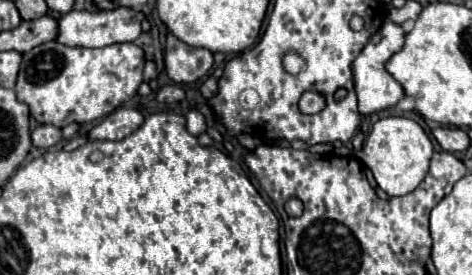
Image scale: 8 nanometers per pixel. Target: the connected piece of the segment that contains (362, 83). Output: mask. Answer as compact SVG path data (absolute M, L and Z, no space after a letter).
M385 19L383 27L371 37L371 41L365 45L365 49L359 53L359 57L353 61L353 75L355 75L355 91L357 91L357 101L359 101L359 111L363 115L377 113L381 109L397 105L403 97L405 91L401 83L397 83L385 69L385 63L389 57L397 51L401 51L401 45L405 43L405 31L395 25L391 19Z

